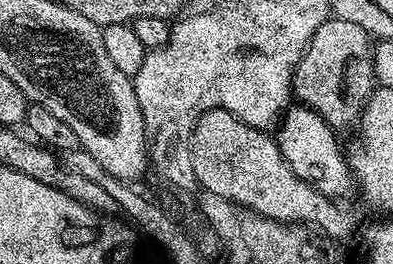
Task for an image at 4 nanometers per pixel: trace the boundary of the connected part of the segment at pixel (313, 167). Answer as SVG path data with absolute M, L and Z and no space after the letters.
M293 108L284 110L275 129L275 140L287 167L291 167L299 179L318 189L324 197L342 199L349 192L354 192L353 171L343 149L341 153L341 145L337 142L338 134L313 109Z

